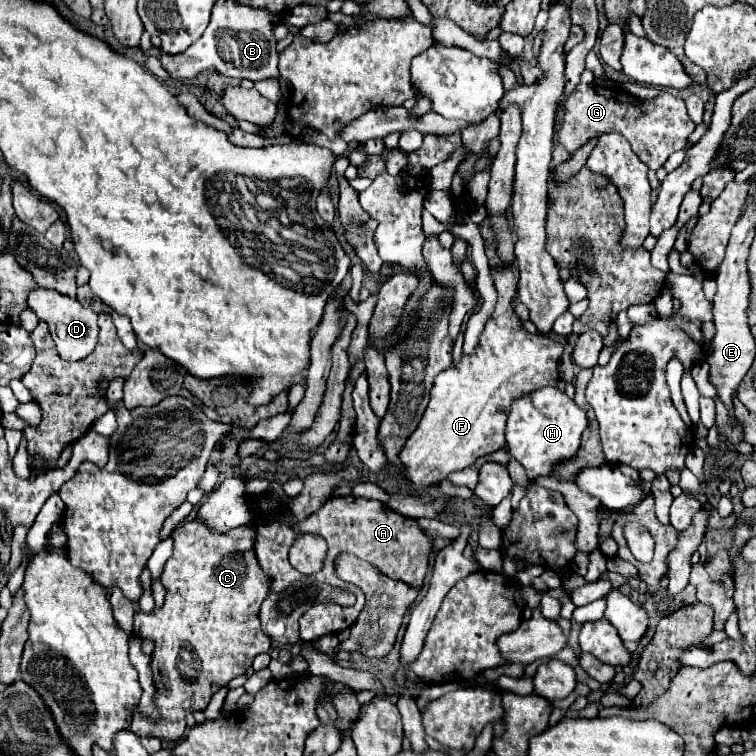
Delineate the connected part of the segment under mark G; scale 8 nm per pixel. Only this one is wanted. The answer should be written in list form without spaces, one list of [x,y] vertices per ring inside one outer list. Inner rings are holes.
[[[579,83],[571,95],[559,97],[557,105],[565,107],[563,121],[555,123],[555,135],[553,141],[557,141],[563,149],[573,153],[583,143],[587,143],[591,137],[597,137],[601,133],[621,133],[633,147],[635,155],[649,167],[659,169],[667,161],[667,157],[673,151],[685,149],[689,135],[695,131],[695,123],[689,119],[685,101],[663,91],[655,99],[641,101],[633,97],[631,93],[619,91],[609,85],[585,85]],[[649,127],[655,129],[659,135],[649,135]]]

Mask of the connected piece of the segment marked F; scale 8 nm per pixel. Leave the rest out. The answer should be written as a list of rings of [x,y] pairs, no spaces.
[[[503,267],[499,271],[491,271],[495,279],[495,287],[499,293],[495,313],[487,321],[483,329],[481,343],[471,357],[463,357],[459,365],[451,365],[447,371],[439,373],[435,379],[435,385],[431,389],[431,401],[421,417],[419,427],[413,431],[413,435],[407,439],[403,451],[399,453],[405,469],[407,469],[407,479],[413,483],[409,491],[421,493],[423,487],[435,485],[443,481],[451,471],[461,471],[475,463],[479,457],[485,457],[493,451],[503,449],[505,443],[505,423],[509,415],[509,405],[511,401],[525,391],[539,389],[543,385],[557,385],[559,381],[559,359],[563,353],[563,343],[549,339],[545,335],[531,335],[523,331],[519,325],[519,317],[515,315],[511,307],[511,299],[515,297],[515,285],[517,285],[517,267]]]

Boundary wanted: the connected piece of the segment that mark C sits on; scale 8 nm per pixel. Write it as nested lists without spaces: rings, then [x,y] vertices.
[[[195,517],[173,531],[173,541],[173,555],[165,563],[165,571],[161,575],[161,583],[167,589],[165,605],[141,617],[141,631],[145,635],[139,635],[155,641],[151,669],[159,695],[157,705],[161,709],[161,721],[153,725],[143,715],[133,715],[131,729],[137,735],[155,735],[179,741],[185,733],[185,711],[205,709],[217,689],[225,687],[233,677],[243,675],[251,667],[255,655],[269,651],[271,639],[263,633],[259,623],[259,607],[267,597],[269,585],[253,553],[253,527],[243,525],[229,533],[213,533],[213,529],[205,527],[203,521]]]

